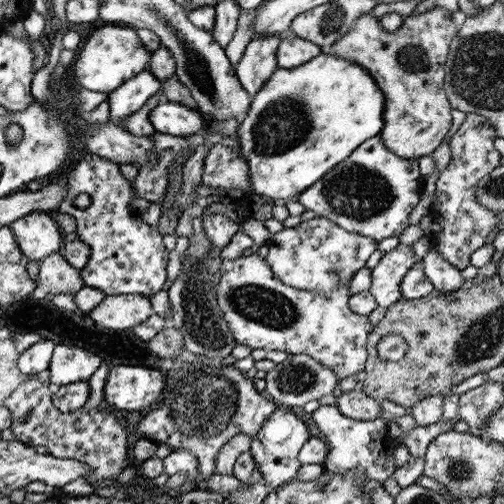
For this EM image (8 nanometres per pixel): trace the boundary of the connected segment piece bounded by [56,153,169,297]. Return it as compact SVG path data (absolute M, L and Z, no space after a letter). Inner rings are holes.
M86 153L66 176L67 193L56 211L73 218L76 238L91 251L87 264L80 272L84 284L101 290L107 296L140 294L151 297L159 292L166 279L169 252L163 248L162 236L156 228L145 224L139 214L129 212L133 190L121 175L119 166ZM78 194L89 196L87 208L79 209L73 205Z

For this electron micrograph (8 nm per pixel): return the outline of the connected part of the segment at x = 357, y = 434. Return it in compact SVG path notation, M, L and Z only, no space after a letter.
M319 406L310 413L313 424L321 432L328 451L322 468L328 473L342 473L352 468L358 468L367 480L377 480L381 484L396 469L393 463L393 450L396 442L385 426L381 417L371 420L353 420L343 416L333 406Z

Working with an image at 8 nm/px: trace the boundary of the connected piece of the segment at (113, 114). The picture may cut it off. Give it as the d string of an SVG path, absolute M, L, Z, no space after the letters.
M143 69L108 93L106 101L109 122L119 125L125 117L137 112L147 98L160 90L161 82L148 69Z

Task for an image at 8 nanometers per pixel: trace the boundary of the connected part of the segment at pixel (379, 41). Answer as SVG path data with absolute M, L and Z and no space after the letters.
M433 7L416 17L404 17L401 25L391 32L383 31L378 19L367 11L355 19L345 34L324 49L325 54L334 54L345 60L352 60L372 76L384 100L383 128L378 136L383 147L397 158L417 160L422 156L431 155L451 128L452 117L449 110L452 108L443 88L443 63L449 50L450 40L456 35L457 28L451 12L446 13L446 11L443 7Z

